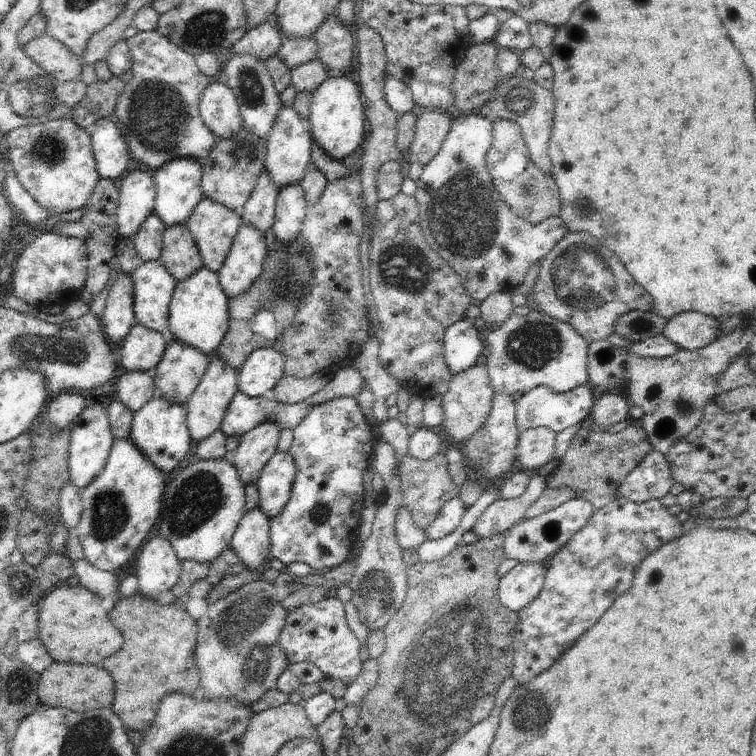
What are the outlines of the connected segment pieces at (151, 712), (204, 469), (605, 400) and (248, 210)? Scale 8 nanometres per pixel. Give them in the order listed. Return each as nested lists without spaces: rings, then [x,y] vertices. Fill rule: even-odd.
[[[140,592],[129,598],[116,599],[109,618],[124,636],[122,650],[106,658],[101,665],[116,682],[115,698],[110,708],[137,738],[149,730],[167,693],[200,693],[200,670],[195,658],[197,620],[180,603],[154,601]]]
[[[231,455],[222,459],[202,461],[191,457],[183,467],[180,474],[175,473],[167,481],[166,491],[161,501],[158,532],[154,533],[166,538],[172,544],[181,562],[191,559],[200,563],[212,563],[227,547],[230,547],[236,526],[246,513],[245,485],[239,478]]]
[[[606,392],[601,398],[596,400],[590,412],[592,423],[602,431],[612,429],[619,422],[630,418],[630,408],[624,398],[624,393]]]
[[[263,169],[251,198],[240,211],[241,222],[252,224],[262,233],[273,227],[275,207],[281,189],[274,183],[270,172]]]

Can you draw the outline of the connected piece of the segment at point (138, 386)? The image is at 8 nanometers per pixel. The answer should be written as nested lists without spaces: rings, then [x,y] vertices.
[[[126,371],[114,382],[118,386],[117,399],[133,414],[141,410],[155,396],[156,384],[152,372]]]

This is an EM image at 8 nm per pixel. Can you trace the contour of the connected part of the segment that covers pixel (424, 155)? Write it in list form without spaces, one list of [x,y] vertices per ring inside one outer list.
[[[421,112],[415,123],[415,136],[410,153],[427,166],[443,146],[444,140],[452,127],[454,117],[449,112]]]

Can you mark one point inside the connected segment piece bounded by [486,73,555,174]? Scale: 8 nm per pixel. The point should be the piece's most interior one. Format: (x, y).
(517, 99)

